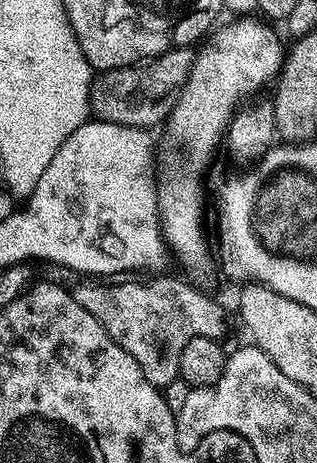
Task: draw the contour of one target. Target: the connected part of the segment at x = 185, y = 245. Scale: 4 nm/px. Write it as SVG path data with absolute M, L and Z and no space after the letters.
M233 18L230 24L222 23L196 49L191 74L160 129L161 140L159 136L155 148L161 235L168 251L172 255L174 252L178 262L193 276L207 275L213 260L215 264L214 253L209 253L209 240L201 229L205 220L205 171L213 160L213 151L220 144L222 147L239 106L256 97L253 95L260 88L268 89L285 61L287 48L284 43L281 45L273 29L276 27L261 18L249 19L253 18Z

